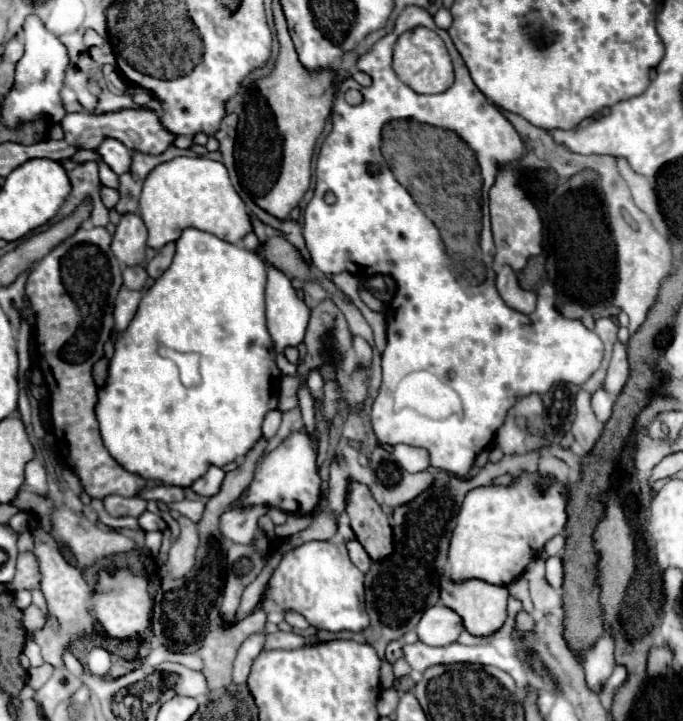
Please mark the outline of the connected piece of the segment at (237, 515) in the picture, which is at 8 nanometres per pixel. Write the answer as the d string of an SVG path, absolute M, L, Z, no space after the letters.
M234 506L220 516L222 534L236 544L250 544L258 532L258 518L268 506Z

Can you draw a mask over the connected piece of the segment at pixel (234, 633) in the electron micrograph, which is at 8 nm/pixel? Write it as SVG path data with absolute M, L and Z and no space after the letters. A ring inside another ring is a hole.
M256 610L248 618L236 624L212 624L202 640L202 648L198 656L204 660L202 674L208 680L210 690L230 686L232 682L232 662L236 658L236 650L240 644L256 632L264 632L266 614L264 610Z

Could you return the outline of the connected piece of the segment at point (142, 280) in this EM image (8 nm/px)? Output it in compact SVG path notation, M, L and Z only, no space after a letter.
M128 266L122 270L122 276L124 276L124 286L130 286L132 290L142 290L148 280L144 266Z

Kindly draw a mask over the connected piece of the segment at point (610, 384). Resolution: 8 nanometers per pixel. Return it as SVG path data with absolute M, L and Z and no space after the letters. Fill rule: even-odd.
M618 340L618 342L614 344L614 350L612 350L612 358L610 358L610 366L608 366L608 376L606 376L606 382L604 382L606 392L610 392L610 394L616 398L618 392L622 390L626 378L628 378L626 346Z

